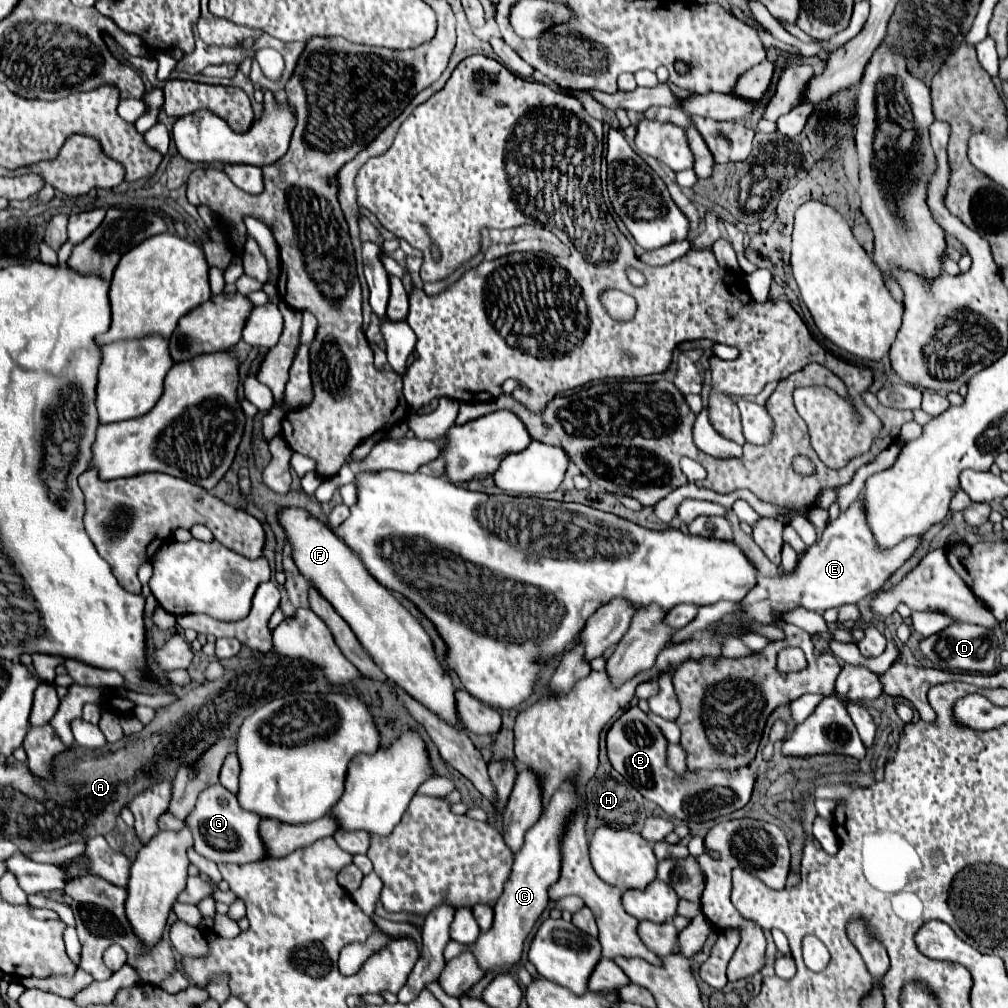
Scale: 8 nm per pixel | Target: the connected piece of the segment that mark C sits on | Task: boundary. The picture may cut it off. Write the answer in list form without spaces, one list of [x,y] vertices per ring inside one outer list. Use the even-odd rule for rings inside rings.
[[[562,785],[558,789],[558,793],[554,793],[554,797],[550,799],[548,807],[544,809],[540,821],[526,833],[524,847],[514,855],[512,875],[510,875],[508,883],[504,885],[502,897],[494,905],[494,923],[492,923],[490,931],[482,933],[478,937],[478,941],[474,941],[470,947],[462,947],[460,943],[450,941],[446,945],[446,951],[444,951],[446,962],[458,957],[460,953],[468,951],[478,961],[478,967],[482,969],[484,977],[494,975],[496,969],[506,969],[506,973],[510,973],[514,967],[518,967],[520,957],[522,957],[522,949],[524,949],[524,939],[528,937],[536,919],[542,915],[542,911],[548,905],[548,893],[546,891],[560,877],[558,837],[562,835],[562,825],[566,823],[568,815],[574,809],[578,809],[578,805],[580,805],[580,797],[578,797],[578,793],[574,791],[572,785]],[[544,815],[550,815],[550,849],[548,851],[544,849]]]

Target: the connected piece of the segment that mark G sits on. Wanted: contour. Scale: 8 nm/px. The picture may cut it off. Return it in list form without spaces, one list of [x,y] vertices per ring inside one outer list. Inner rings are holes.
[[[220,783],[210,785],[210,789],[204,789],[198,795],[194,809],[186,817],[186,825],[194,837],[194,849],[202,857],[212,859],[214,863],[240,863],[242,865],[242,863],[264,859],[266,851],[258,837],[258,823],[260,823],[260,817],[252,811],[244,811],[238,805],[236,795],[224,789]]]

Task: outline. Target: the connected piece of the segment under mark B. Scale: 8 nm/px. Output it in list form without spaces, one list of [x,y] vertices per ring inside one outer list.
[[[638,707],[626,709],[612,723],[612,727],[606,733],[606,751],[608,751],[608,759],[610,759],[612,767],[632,787],[636,787],[646,799],[656,803],[670,819],[680,819],[680,821],[688,821],[688,823],[712,821],[716,817],[730,815],[732,811],[742,809],[750,801],[750,793],[752,793],[752,785],[754,785],[754,777],[756,777],[756,773],[750,767],[740,767],[734,771],[696,771],[696,773],[686,771],[684,775],[676,775],[666,767],[666,747],[668,747],[668,743],[664,739],[664,735],[660,733],[660,729]]]

